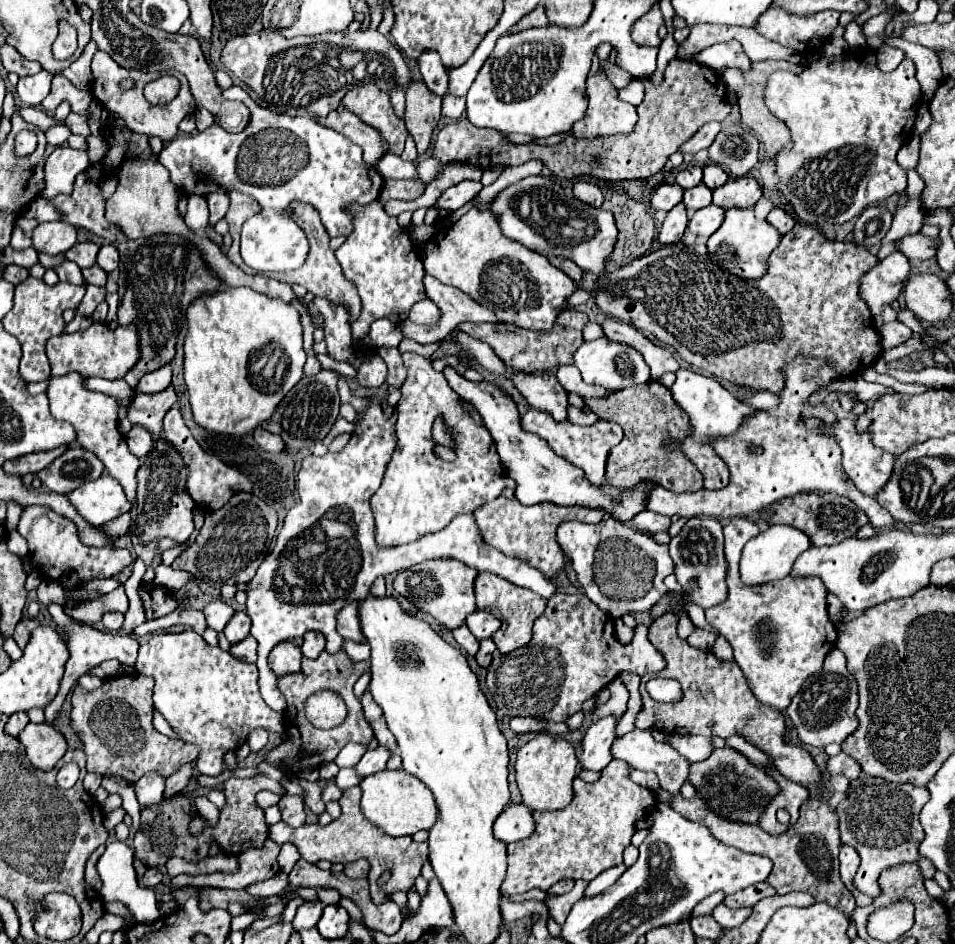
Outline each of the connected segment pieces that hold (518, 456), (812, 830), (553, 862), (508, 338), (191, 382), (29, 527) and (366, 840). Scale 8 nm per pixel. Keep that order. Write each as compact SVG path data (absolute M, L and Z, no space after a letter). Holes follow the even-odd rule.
M446 367L444 375L446 375L450 387L464 401L474 405L474 409L480 413L486 431L494 439L494 445L498 449L506 475L516 481L514 495L522 505L534 505L534 503L542 503L542 501L552 501L558 505L580 505L580 507L590 507L590 509L602 509L604 513L612 515L616 521L630 521L638 513L646 511L646 497L648 497L650 489L636 489L636 491L630 489L630 491L620 493L620 497L610 497L600 487L586 483L586 475L582 475L582 469L578 469L570 461L554 455L554 451L550 451L548 443L542 437L522 429L518 407L508 393L504 393L502 389L498 389L496 385L490 385L490 383L472 383L472 381L460 377L454 367Z
M656 791L658 801L668 801L676 811L680 811L686 819L704 823L712 829L712 835L724 843L732 845L744 853L758 853L764 857L770 857L774 861L774 873L770 873L768 883L778 891L778 895L786 895L792 891L808 891L816 901L824 901L828 905L840 907L840 911L846 911L850 917L856 901L852 893L842 885L840 869L838 869L838 853L840 853L840 833L838 833L838 815L836 809L830 807L828 799L824 795L812 795L806 799L800 807L798 821L784 831L782 835L770 835L762 831L760 825L750 823L734 823L730 819L722 819L720 815L714 815L710 807L706 807L706 801L696 795L694 799L684 799L682 793L678 795L666 795L666 791Z
M612 761L596 783L574 779L574 799L562 811L536 811L536 831L522 841L508 845L508 873L500 887L510 897L534 887L548 891L560 879L592 881L608 867L622 863L622 851L630 845L634 823L656 807L652 791L630 779L630 767Z
M572 309L572 311L562 311L558 319L554 321L554 327L546 333L536 333L536 331L526 331L522 327L514 327L514 331L506 331L502 325L492 325L492 323L460 323L456 329L488 343L494 353L512 369L522 371L522 373L540 373L552 367L560 365L570 365L574 351L584 343L582 339L582 329L588 323L586 313Z
M230 287L224 291L216 291L214 295L200 295L198 299L194 299L194 303L190 303L188 311L186 311L186 341L184 341L184 381L188 385L188 395L190 395L190 407L194 413L194 421L214 433L226 433L226 435L248 435L252 433L256 427L262 425L262 421L270 419L276 405L282 401L282 397L304 377L304 363L306 363L306 353L302 349L302 323L300 323L300 313L296 311L296 307L292 307L290 303L284 303L282 299L272 299L266 297L258 291L252 291L250 287Z
M26 507L20 515L18 523L18 533L28 541L30 557L38 563L38 571L44 577L50 577L54 581L60 581L66 591L82 589L82 583L88 579L104 579L104 577L114 577L120 573L124 567L130 565L132 555L128 549L116 549L112 543L96 549L96 547L86 547L78 539L76 525L58 513L50 511L50 507Z
M352 787L346 789L342 799L338 801L342 807L342 813L336 821L332 821L328 827L322 825L302 825L296 829L288 827L286 823L278 821L276 825L270 827L270 839L274 839L278 845L282 843L292 843L296 845L298 853L302 859L316 863L320 859L326 859L330 863L346 863L346 861L356 861L360 857L370 861L370 895L374 903L384 903L388 901L388 893L392 891L408 891L414 885L414 879L420 875L420 869L424 861L428 859L428 843L414 843L412 837L390 837L386 835L380 827L372 825L368 819L362 819L362 809L360 809L360 789ZM384 869L390 871L390 879L378 887L378 877L384 873Z

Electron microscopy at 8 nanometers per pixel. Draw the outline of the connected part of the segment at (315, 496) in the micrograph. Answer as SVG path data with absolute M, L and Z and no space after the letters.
M374 395L368 399L370 399L370 405L366 407L366 411L362 415L356 417L356 421L354 421L356 427L352 431L352 439L340 453L328 453L324 457L308 455L302 461L302 469L298 473L300 503L288 511L284 525L282 525L282 531L278 535L276 547L266 555L256 577L250 581L246 613L250 613L250 619L252 619L250 635L258 641L256 665L260 671L260 691L262 691L264 701L270 705L270 709L274 709L278 713L284 713L286 699L276 685L278 677L272 671L264 671L268 667L266 659L268 659L268 653L272 651L272 647L284 639L292 639L292 637L300 637L308 631L316 631L316 633L322 633L326 637L326 651L328 653L342 649L344 639L336 631L336 613L346 603L354 603L354 601L364 599L366 593L370 591L370 585L380 575L388 575L394 571L406 571L412 565L418 565L418 563L428 561L428 559L456 559L456 561L466 563L478 571L492 571L492 573L500 575L502 579L506 579L518 587L526 587L526 589L542 595L544 599L550 599L552 595L556 595L554 581L548 579L542 571L538 571L536 567L530 567L522 559L502 555L498 549L484 543L472 513L470 515L456 515L448 527L444 527L442 531L430 533L430 535L426 535L414 543L395 547L378 547L376 545L370 497L380 487L386 471L386 463L390 461L390 457L396 449L394 423L396 423L398 411L396 411L396 407L390 407L384 397Z

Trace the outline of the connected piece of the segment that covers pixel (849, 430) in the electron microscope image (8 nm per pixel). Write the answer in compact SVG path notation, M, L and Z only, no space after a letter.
M846 417L846 419L836 421L834 435L836 435L838 445L842 447L842 463L844 463L844 469L850 475L850 479L854 481L854 485L862 493L866 493L866 495L876 495L884 487L884 483L890 479L890 475L892 475L894 455L890 455L890 453L874 447L870 433L864 433L864 431L858 431L856 429L856 419Z

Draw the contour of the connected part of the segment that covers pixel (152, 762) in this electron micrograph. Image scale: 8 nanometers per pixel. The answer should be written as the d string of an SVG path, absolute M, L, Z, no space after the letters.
M140 673L106 679L96 691L86 691L80 685L74 687L70 727L84 745L88 771L118 775L128 783L136 783L148 771L158 771L168 777L184 763L192 763L198 757L198 747L192 743L170 739L154 729L152 691L154 679Z

